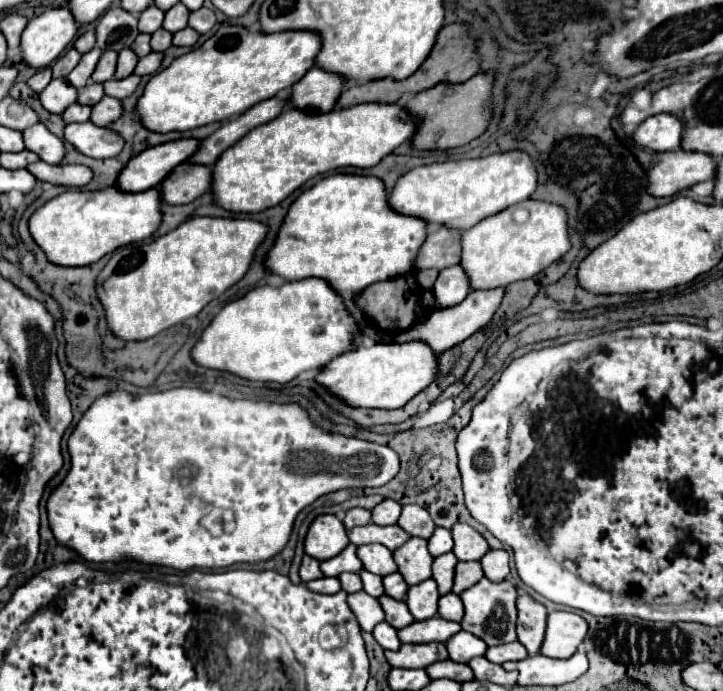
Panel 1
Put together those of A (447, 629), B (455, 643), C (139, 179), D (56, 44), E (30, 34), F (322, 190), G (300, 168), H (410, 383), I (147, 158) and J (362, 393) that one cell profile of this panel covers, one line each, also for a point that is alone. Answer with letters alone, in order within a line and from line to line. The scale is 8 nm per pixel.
A
B
C I
D E
F
G
H J

